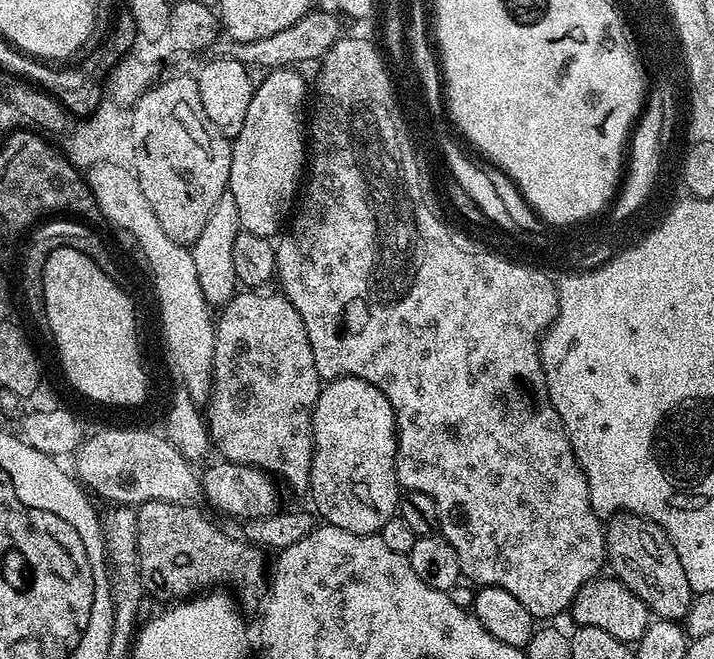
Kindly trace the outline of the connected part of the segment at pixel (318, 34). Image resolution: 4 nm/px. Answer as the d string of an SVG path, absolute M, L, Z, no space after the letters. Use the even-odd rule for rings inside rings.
M324 8L313 9L299 19L294 26L288 26L268 38L256 39L254 42L238 42L227 36L219 36L207 47L204 53L205 57L214 61L242 62L247 67L258 66L264 68L263 70L293 67L301 61L309 61L313 57L323 58L343 33L339 20L325 10Z

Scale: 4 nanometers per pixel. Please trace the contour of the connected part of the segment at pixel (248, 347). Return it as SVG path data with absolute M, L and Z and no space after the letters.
M272 290L237 291L215 317L212 395L206 405L208 439L225 461L260 468L277 481L285 480L294 491L307 493L312 469L312 411L322 381L314 366L314 350L310 350L302 314L294 310L283 291L268 291Z

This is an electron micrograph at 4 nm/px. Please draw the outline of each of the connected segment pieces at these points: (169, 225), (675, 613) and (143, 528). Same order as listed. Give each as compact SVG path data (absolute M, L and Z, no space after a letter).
M195 75L172 76L169 80L162 80L153 83L146 98L137 100L133 105L136 110L136 160L139 161L144 192L147 193L150 208L158 213L162 230L166 230L174 242L190 246L195 243L198 234L202 234L202 226L206 226L206 218L210 218L214 206L218 206L218 202L228 192L232 140L223 136L218 126L206 118Z
M617 514L607 521L604 543L610 568L612 564L611 575L634 590L634 594L646 602L653 617L683 621L692 605L694 593L686 578L686 570L682 570L678 550L674 550L670 538L654 521L643 516Z
M146 501L136 508L138 562L145 593L149 597L157 596L160 600L168 600L164 602L179 602L197 595L201 590L216 590L223 586L234 593L241 609L259 609L266 596L265 549L247 542L239 535L231 536L230 533L223 532L214 521L207 520L200 510L196 506L172 504L170 501Z

